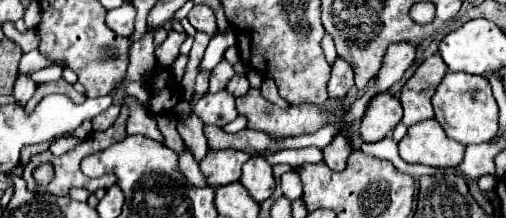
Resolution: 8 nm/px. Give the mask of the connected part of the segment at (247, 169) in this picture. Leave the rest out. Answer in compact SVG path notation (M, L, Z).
M250 158L242 166L242 178L240 182L244 184L246 190L250 190L252 198L256 202L264 202L266 198L272 196L274 192L274 176L272 176L272 166L262 158Z

